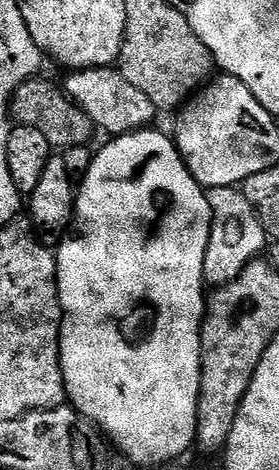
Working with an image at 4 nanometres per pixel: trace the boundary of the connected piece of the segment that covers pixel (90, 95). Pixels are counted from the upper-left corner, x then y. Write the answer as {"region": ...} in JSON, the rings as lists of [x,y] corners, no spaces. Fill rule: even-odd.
{"region":[[[117,67],[80,68],[69,73],[64,83],[66,96],[76,107],[93,122],[99,133],[107,132],[107,137],[124,136],[127,132],[141,132],[155,122],[156,109],[153,102],[146,97],[128,78],[124,78]]]}

